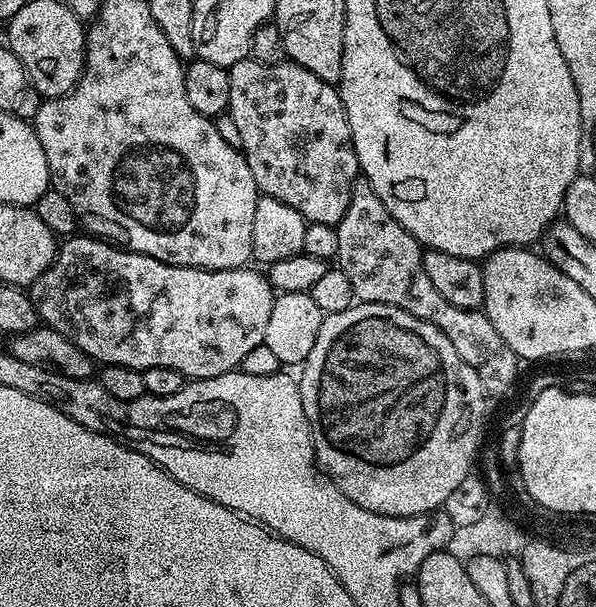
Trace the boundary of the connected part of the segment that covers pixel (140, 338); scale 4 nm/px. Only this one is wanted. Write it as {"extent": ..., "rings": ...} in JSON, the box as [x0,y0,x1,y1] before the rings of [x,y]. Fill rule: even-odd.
{"extent":[30,236,274,380],"rings":[[[72,236],[59,243],[56,259],[48,265],[38,276],[38,280],[30,287],[31,297],[36,304],[36,313],[39,321],[45,326],[62,332],[62,336],[71,338],[92,357],[93,363],[106,366],[125,366],[143,371],[146,368],[174,368],[185,379],[199,380],[202,378],[213,378],[223,374],[233,373],[242,364],[253,348],[264,344],[266,336],[266,324],[270,321],[270,308],[274,291],[267,277],[253,268],[241,268],[238,270],[199,270],[193,266],[171,266],[162,260],[154,260],[145,254],[136,254],[133,250],[125,250],[107,240],[101,240],[95,236]]]}

